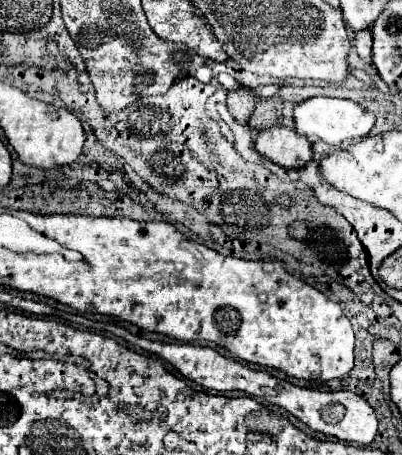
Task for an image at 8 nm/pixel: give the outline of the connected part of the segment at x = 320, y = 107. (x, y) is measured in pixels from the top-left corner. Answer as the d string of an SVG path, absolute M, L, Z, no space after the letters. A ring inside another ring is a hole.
M308 98L304 102L300 102L294 108L294 120L296 120L296 132L302 136L316 136L328 144L340 146L344 142L358 142L362 138L368 136L368 132L374 128L374 114L368 112L366 108L362 108L360 104L352 102L352 100L340 100L340 98Z

